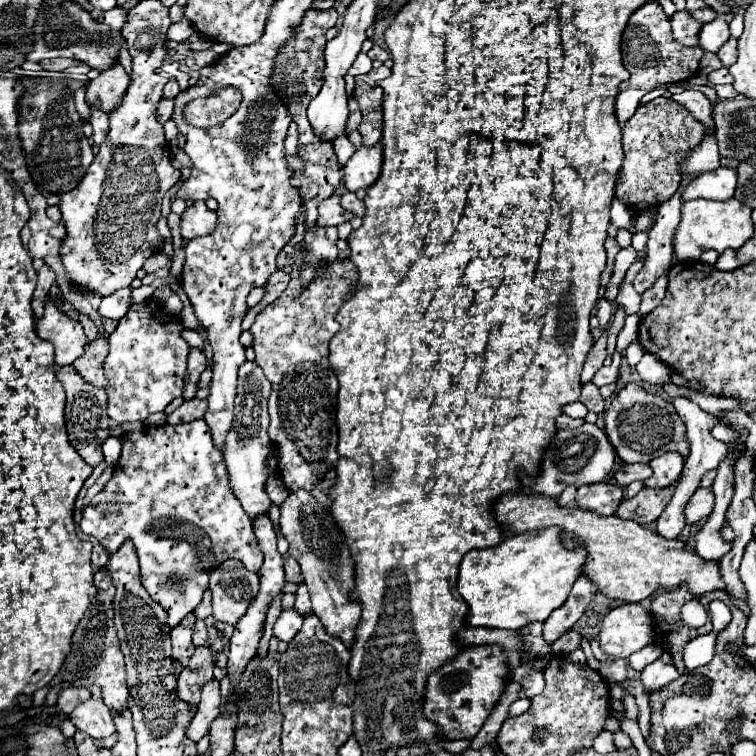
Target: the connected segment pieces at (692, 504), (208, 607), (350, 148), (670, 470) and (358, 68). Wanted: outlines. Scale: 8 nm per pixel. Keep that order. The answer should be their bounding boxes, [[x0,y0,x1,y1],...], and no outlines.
[[686,487,714,525],[194,589,212,619],[334,135,354,167],[644,453,684,489],[348,51,372,75]]

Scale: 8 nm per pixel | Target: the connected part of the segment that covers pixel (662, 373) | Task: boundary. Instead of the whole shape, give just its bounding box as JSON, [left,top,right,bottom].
[636,353,670,389]

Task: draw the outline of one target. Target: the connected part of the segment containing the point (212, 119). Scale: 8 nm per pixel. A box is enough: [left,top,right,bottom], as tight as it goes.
[184,87,242,127]

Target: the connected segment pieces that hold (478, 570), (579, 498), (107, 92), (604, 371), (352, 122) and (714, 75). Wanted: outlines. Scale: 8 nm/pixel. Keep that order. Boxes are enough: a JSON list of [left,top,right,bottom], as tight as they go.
[[458,527,586,629],[558,483,624,515],[86,63,130,113],[592,363,618,387],[348,97,362,131],[708,67,734,85]]

